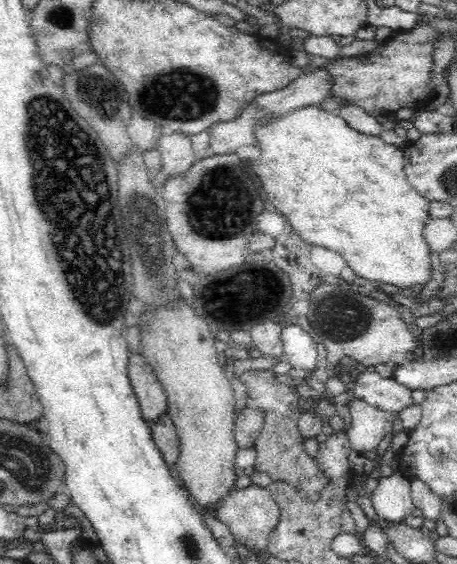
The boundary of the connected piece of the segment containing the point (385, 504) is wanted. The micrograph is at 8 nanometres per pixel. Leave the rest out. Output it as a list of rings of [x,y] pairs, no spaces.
[[[398,470],[378,481],[370,500],[379,517],[401,523],[405,517],[411,515],[414,505],[410,483],[411,478],[406,478]]]

